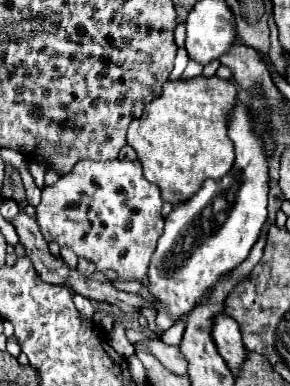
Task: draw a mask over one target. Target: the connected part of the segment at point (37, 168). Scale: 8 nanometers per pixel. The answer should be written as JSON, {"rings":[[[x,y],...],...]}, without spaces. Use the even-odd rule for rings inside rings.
{"rings":[[[28,160],[28,172],[32,174],[32,178],[34,178],[34,184],[38,186],[38,188],[42,188],[42,184],[44,184],[44,172],[46,172],[48,168],[42,164],[42,162],[36,162],[36,160]]]}

